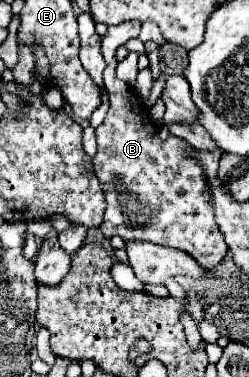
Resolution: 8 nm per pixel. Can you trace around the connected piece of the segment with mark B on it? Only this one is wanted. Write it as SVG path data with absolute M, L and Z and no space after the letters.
M123 22L109 26L107 34L101 38L101 50L107 62L103 80L111 104L103 124L95 128L97 154L93 168L107 202L101 232L105 238L121 236L125 242L141 240L183 250L211 270L225 258L229 248L215 222L213 196L209 194L205 170L193 154L195 148L173 134L161 140L149 110L143 108L137 94L115 76L115 50L129 38L137 38L139 30L139 22Z

